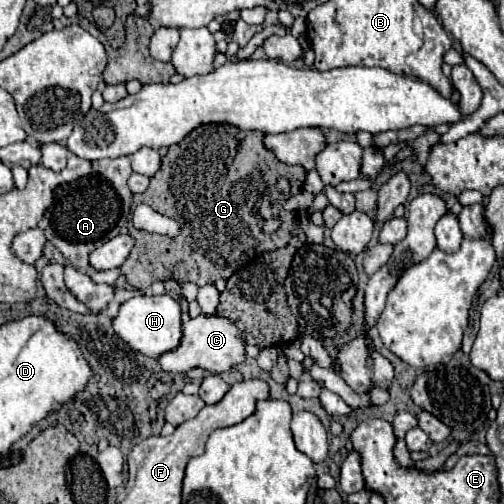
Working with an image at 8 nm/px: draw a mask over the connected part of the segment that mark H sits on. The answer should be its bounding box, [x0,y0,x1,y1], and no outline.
[112,294,182,358]

